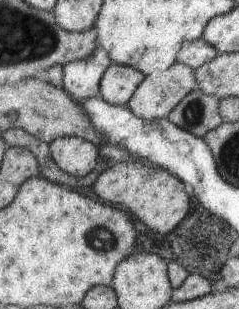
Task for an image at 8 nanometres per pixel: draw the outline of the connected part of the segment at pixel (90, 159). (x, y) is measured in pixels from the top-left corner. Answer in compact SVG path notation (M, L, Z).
M57 137L49 143L49 148L54 163L75 178L90 173L98 159L99 148L79 137Z

